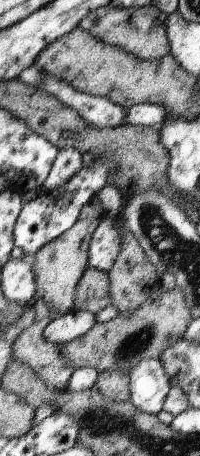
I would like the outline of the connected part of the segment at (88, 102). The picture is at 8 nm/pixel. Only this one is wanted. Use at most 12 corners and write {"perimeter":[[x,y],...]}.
{"perimeter":[[35,65],[19,79],[58,98],[98,129],[126,125],[128,109],[78,92]]}

